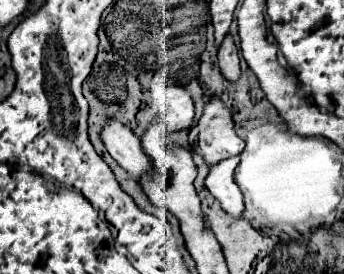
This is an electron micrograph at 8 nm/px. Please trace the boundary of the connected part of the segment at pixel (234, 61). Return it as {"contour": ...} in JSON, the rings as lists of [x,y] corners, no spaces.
{"contour":[[[230,34],[224,36],[222,44],[218,46],[218,62],[220,62],[220,70],[224,74],[224,78],[228,78],[230,82],[240,78],[240,64],[238,64],[238,48],[232,40]]]}

